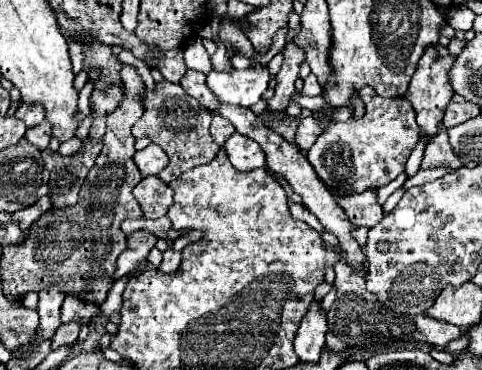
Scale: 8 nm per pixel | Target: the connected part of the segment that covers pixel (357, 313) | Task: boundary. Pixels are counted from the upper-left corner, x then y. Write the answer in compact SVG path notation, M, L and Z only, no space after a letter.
M339 247L335 251L341 255L341 259L333 265L337 273L333 283L337 287L337 299L327 313L327 349L335 353L363 353L385 349L395 341L419 341L447 347L447 343L451 343L453 339L463 337L459 327L453 327L449 323L437 323L435 319L429 319L429 315L401 315L385 307L373 293L365 289L365 271L349 267L345 261L345 253Z

